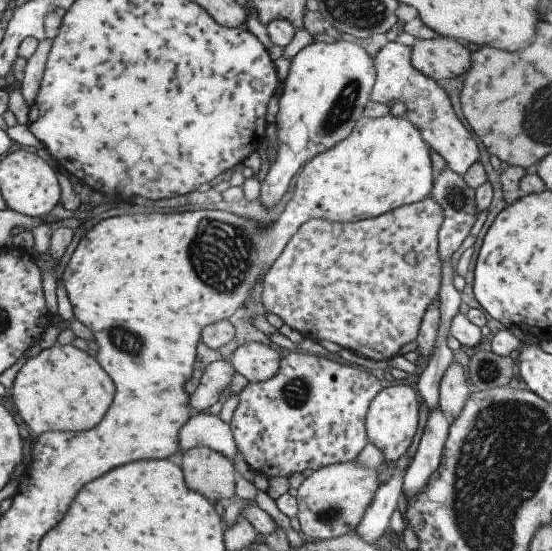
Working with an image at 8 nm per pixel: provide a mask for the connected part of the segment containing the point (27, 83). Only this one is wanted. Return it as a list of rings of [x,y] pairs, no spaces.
[[[44,38],[38,41],[35,52],[26,58],[27,64],[23,68],[23,78],[18,84],[23,100],[27,106],[33,102],[41,82],[45,62],[47,62],[47,53],[53,43],[52,39]]]

